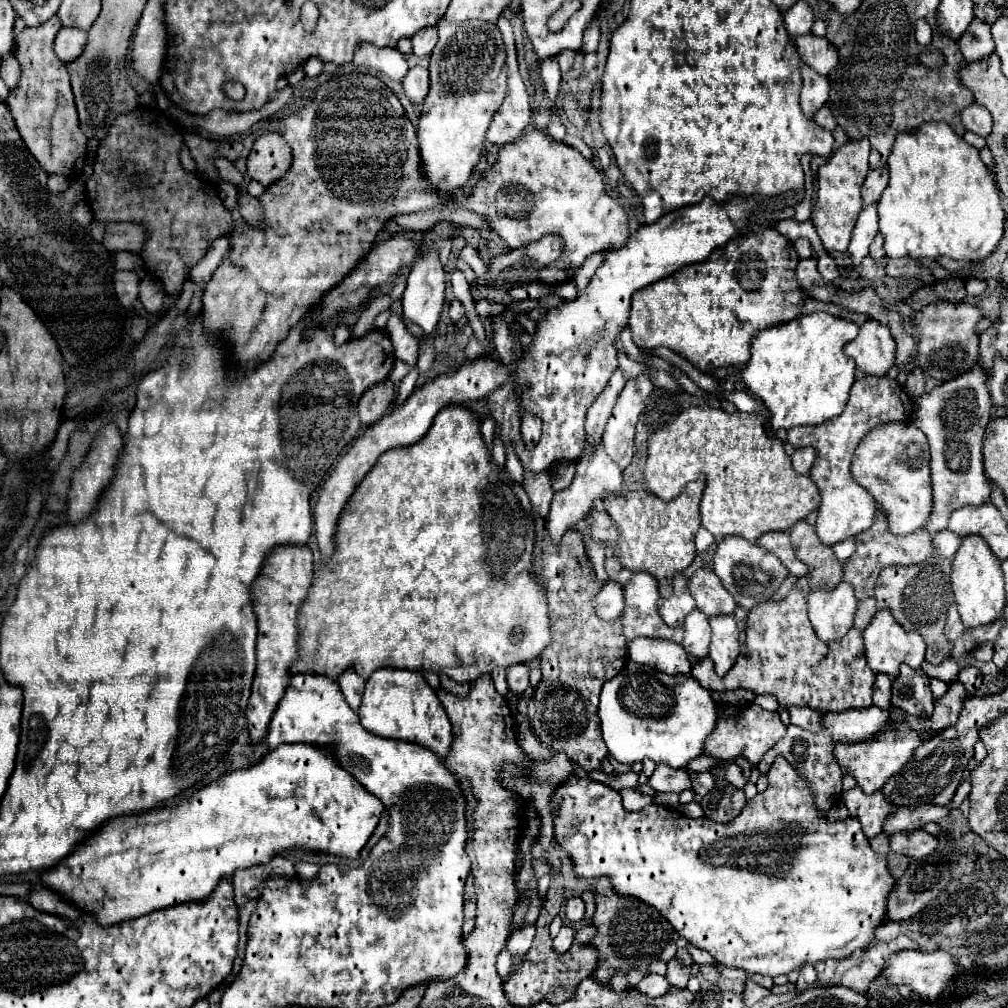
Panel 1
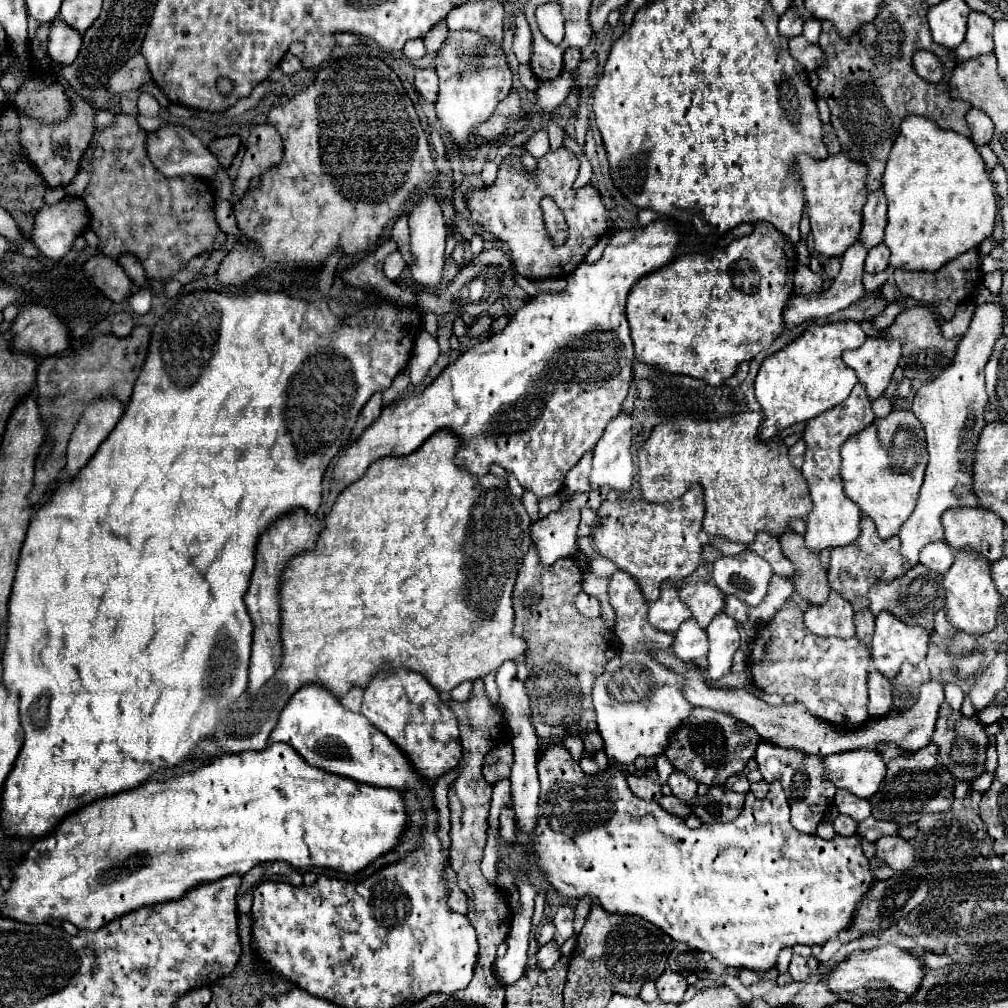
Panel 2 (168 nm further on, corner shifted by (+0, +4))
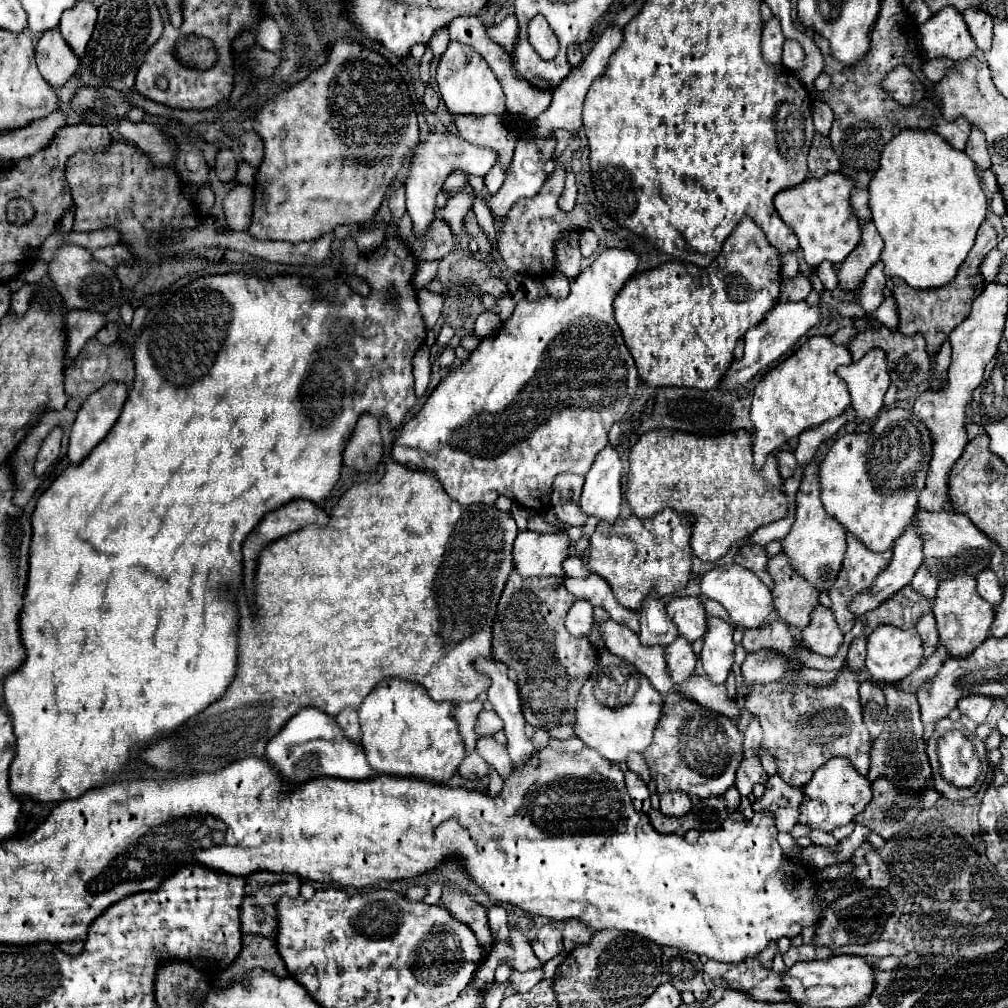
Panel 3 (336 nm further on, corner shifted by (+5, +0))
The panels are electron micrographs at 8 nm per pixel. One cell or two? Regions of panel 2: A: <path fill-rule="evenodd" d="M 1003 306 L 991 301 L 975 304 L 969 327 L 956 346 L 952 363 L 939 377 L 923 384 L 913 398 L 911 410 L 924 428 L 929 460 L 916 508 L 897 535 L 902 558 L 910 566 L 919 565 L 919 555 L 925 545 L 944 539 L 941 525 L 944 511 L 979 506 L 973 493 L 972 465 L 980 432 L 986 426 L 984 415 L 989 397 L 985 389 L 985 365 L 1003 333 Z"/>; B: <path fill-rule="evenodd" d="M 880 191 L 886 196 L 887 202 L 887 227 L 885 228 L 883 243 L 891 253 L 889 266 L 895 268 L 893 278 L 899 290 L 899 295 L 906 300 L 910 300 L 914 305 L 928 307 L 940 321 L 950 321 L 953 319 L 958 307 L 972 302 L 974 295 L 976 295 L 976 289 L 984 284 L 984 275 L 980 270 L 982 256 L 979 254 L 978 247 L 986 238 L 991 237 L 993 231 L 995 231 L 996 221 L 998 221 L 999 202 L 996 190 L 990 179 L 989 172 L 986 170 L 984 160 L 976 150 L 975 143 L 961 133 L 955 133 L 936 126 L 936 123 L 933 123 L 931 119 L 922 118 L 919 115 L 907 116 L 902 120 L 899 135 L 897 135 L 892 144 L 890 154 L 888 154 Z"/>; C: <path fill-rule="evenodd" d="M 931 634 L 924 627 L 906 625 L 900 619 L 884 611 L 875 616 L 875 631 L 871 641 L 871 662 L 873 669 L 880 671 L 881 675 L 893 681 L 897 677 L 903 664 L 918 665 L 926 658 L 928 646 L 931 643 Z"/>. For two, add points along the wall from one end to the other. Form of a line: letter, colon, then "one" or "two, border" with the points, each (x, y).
A: one
B: two, border (977, 248), (969, 248), (934, 271), (913, 270), (903, 267), (895, 268)
C: one

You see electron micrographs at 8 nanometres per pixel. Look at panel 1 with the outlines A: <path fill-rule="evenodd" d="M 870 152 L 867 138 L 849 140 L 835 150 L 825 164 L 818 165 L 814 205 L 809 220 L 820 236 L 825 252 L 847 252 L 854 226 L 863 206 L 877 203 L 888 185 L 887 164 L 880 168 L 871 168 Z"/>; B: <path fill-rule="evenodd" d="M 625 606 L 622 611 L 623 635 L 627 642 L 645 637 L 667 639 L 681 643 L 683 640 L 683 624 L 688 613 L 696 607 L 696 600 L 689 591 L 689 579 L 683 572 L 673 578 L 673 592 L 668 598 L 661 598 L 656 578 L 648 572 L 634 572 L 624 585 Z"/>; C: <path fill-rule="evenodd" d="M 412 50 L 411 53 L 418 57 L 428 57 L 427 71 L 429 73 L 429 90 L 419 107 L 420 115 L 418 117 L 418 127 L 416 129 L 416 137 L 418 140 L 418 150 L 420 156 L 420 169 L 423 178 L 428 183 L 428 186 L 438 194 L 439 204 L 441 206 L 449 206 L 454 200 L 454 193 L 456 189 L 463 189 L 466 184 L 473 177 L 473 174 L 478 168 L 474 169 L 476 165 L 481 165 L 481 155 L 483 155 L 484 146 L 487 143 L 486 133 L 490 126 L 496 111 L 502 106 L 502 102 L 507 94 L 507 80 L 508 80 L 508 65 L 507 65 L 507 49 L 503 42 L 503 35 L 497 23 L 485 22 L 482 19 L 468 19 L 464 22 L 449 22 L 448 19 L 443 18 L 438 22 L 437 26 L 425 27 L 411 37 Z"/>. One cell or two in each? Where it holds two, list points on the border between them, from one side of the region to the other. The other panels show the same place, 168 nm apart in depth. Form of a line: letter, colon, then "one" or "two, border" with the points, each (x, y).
A: two, border (871, 168), (866, 173), (861, 185), (860, 195), (863, 205)
B: two, border (661, 598), (657, 602), (659, 616), (672, 627), (682, 626)
C: two, border (437, 26), (437, 39), (428, 57)

